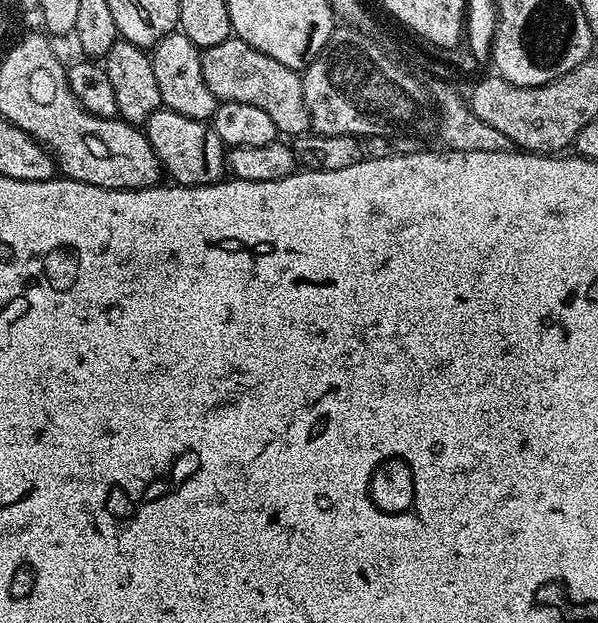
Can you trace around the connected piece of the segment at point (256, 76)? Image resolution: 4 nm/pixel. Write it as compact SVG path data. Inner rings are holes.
M235 36L222 40L222 44L214 44L206 48L202 51L200 59L202 60L202 80L206 80L206 88L214 92L217 100L254 104L254 108L262 108L262 112L266 112L266 116L274 120L276 129L281 135L304 136L309 133L308 109L302 96L302 78L297 71L286 68L286 64L278 64L278 60L270 60L270 56L258 52L253 46Z

